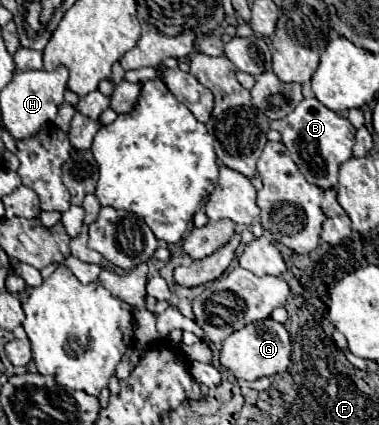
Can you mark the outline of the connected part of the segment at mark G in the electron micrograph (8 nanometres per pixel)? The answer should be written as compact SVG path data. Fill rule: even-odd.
M273 318L251 322L223 340L219 362L225 370L229 370L239 380L251 382L263 376L275 376L279 372L285 372L291 364L291 336L285 330L285 326L275 322Z

